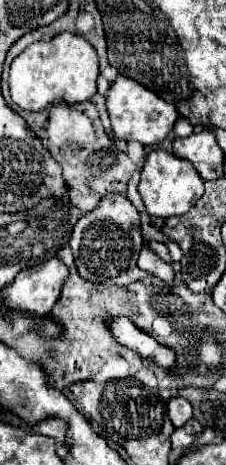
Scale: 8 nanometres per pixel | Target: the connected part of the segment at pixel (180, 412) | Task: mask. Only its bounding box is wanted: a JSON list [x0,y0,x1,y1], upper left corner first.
[168,396,192,428]

